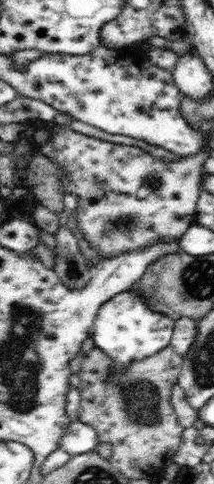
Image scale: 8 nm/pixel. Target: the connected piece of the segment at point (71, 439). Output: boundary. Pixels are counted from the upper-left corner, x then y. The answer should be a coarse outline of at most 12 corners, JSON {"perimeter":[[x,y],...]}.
{"perimeter":[[71,423],[60,449],[75,455],[94,452],[98,446],[95,428]]}

